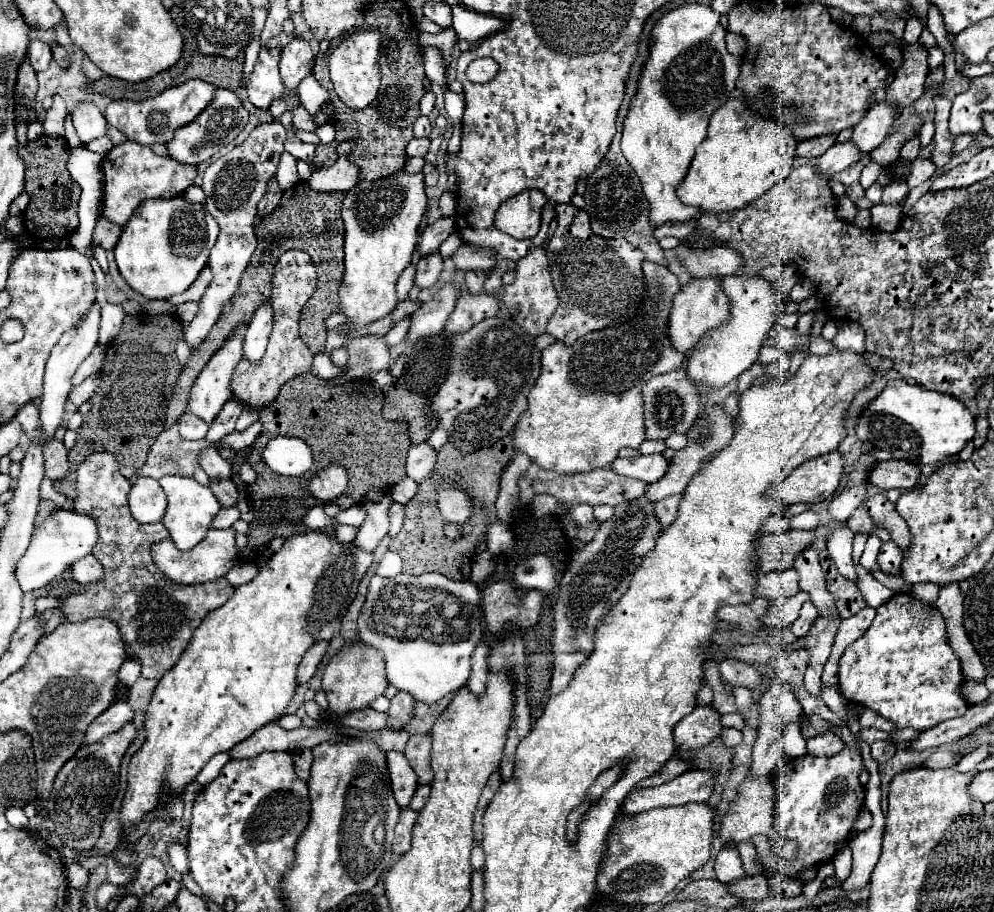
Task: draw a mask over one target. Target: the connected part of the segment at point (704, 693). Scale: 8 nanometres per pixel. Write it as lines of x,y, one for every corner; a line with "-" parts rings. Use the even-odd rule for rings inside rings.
705,679
701,681
701,689
697,691
695,699
697,699
697,705
709,705
713,701
713,689
709,687
709,683

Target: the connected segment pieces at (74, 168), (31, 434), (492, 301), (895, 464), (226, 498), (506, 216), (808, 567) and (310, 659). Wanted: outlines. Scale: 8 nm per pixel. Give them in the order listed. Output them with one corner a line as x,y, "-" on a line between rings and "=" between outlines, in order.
85,145
69,147
67,153
67,169
83,191
79,199
79,227
71,233
71,245
85,253
91,243
91,229
95,229
103,207
103,157
89,151
=
27,403
19,409
17,413
17,421
21,423
23,431
27,433
29,439
41,439
41,433
39,433
39,413
37,413
37,407
35,403
=
463,293
457,299
457,305
455,305
453,313
447,319
445,330
449,333
465,331
465,329
469,329
471,325
475,325
483,319
495,317
497,311
499,311
499,299
495,295
487,295
487,293
469,295
469,293
=
891,459
891,461
879,461
873,465
873,469
869,471
869,481
879,487
879,489
893,489
893,487
899,487
899,489
911,489
917,485
919,481
919,467
909,463
909,461
897,461
897,459
=
227,479
227,481
211,481
209,489
213,491
213,495
221,503
221,507
235,507
237,505
239,493
237,493
237,487
235,487
235,483
231,479
=
527,189
509,197
495,213
495,227
515,239
529,239
539,231
541,209
547,197
537,189
=
807,547
805,551
801,551
793,563
793,569
799,575
800,589
809,593
811,601
820,614
825,617
840,619
834,599
826,588
825,575
823,575
823,569
819,565
817,549
=
319,641
317,645
313,645
305,653
305,657
303,657
301,665
299,665
299,685
307,683
313,677
313,673
317,671
317,667
319,667
323,655
327,653
327,649
329,649
329,641

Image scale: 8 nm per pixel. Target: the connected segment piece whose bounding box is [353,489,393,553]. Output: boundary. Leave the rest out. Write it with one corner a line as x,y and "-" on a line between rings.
371,489
371,493
367,493
367,501
363,501
363,507
367,509
367,519
365,523
359,527
359,533
353,541
355,547
373,553
379,545
379,541
387,535
389,531
389,505
391,505
391,495
383,495
383,493
375,493
375,489

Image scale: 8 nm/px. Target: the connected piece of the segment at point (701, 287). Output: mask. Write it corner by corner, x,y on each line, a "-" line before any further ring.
717,277
691,279
689,285
683,287
673,299
673,309
669,313
669,325
667,325
667,337
671,347
679,353
689,353
703,335
727,323
727,317
729,317
727,313
729,313
729,299
719,287

